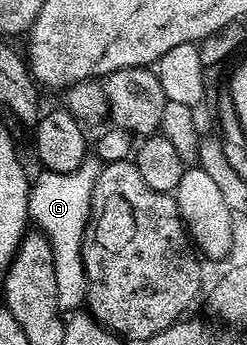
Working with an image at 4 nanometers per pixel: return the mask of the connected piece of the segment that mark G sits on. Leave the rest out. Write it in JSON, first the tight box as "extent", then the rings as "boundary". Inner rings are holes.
{"extent":[29,158,102,313],"boundary":[[[86,158],[85,162],[79,165],[71,173],[55,173],[54,171],[42,170],[39,178],[29,189],[29,218],[32,226],[40,234],[47,237],[51,245],[51,253],[55,261],[55,289],[57,290],[57,300],[62,312],[72,313],[86,302],[89,289],[89,280],[85,277],[85,266],[81,260],[81,246],[85,243],[85,233],[90,226],[91,220],[91,197],[93,196],[93,186],[99,177],[102,164],[96,158]]]}

